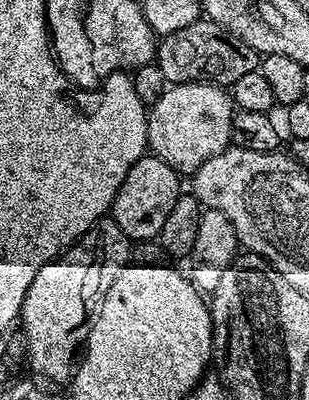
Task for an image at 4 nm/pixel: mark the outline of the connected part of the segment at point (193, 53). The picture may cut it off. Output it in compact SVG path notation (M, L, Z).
M199 18L197 23L176 33L161 36L156 47L156 62L160 73L164 73L167 84L175 83L216 83L229 85L240 81L244 73L252 73L259 66L260 56L253 51L240 37L225 31L220 25L209 19Z

